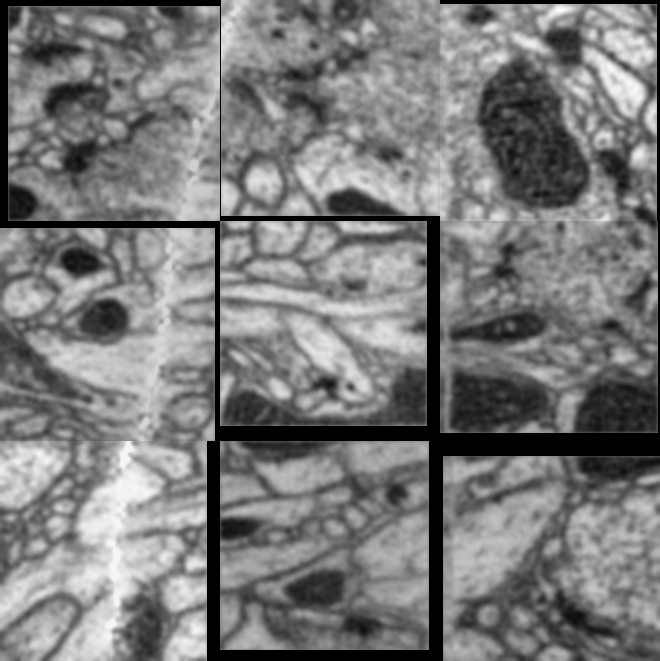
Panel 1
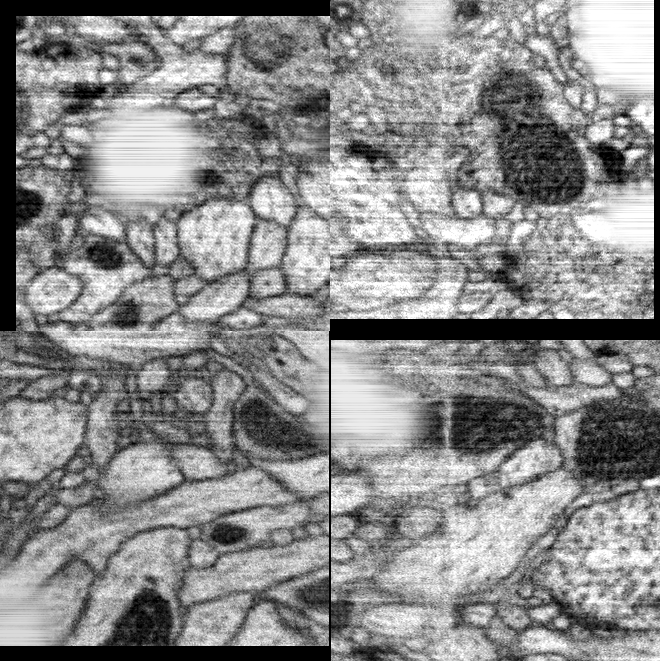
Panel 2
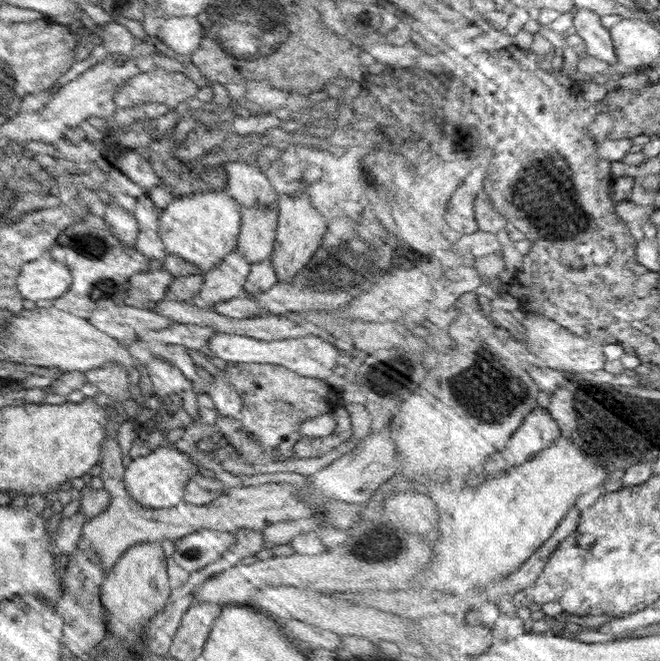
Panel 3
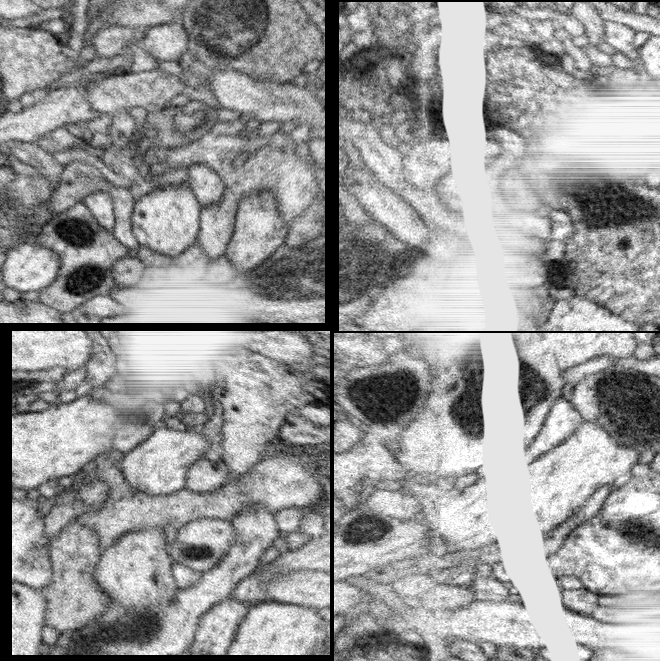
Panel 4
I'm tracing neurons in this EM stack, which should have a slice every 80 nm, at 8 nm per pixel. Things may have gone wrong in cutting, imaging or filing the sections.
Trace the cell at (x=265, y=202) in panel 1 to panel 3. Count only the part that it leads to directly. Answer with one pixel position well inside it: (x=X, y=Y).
(x=246, y=185)

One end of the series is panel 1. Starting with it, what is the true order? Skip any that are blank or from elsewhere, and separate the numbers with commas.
1, 2, 3, 4

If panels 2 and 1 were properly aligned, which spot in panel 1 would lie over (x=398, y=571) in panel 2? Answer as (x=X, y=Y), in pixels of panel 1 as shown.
(x=387, y=541)

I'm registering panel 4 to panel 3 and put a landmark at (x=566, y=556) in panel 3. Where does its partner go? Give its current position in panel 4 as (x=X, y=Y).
(x=587, y=536)

